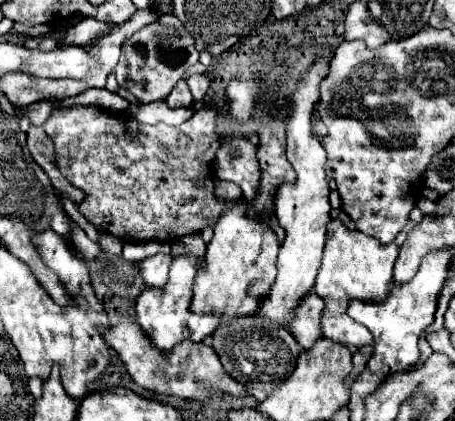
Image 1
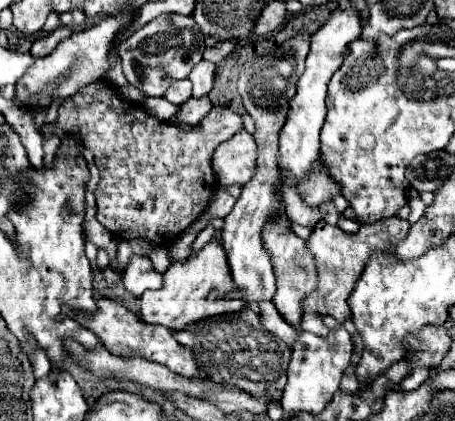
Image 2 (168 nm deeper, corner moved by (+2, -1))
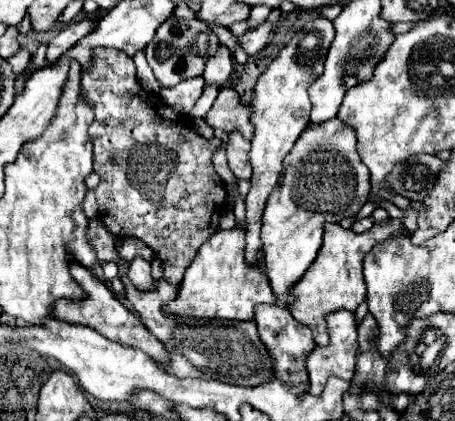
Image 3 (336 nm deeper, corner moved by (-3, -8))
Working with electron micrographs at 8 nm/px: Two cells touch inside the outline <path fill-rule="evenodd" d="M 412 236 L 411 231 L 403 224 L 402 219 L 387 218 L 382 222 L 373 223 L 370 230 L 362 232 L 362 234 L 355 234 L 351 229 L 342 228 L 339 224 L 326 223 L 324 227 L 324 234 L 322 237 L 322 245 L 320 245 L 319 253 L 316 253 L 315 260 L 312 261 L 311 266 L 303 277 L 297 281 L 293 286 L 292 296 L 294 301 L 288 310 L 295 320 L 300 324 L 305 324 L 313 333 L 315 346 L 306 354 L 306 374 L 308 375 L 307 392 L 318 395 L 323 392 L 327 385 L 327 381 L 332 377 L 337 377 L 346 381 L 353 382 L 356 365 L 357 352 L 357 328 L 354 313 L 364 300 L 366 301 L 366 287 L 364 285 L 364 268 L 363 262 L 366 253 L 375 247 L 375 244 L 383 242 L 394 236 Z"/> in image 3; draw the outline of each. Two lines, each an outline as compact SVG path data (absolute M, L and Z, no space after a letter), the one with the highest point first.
M391 217L382 222L373 223L372 228L366 232L362 232L362 234L355 234L351 229L346 230L339 224L325 224L322 245L320 245L319 253L316 253L315 260L312 261L309 269L303 273L303 277L297 281L295 286L293 286L292 296L294 296L294 301L291 306L288 306L288 310L291 311L293 318L298 320L300 324L305 324L305 326L310 328L316 345L325 347L327 345L329 346L329 343L331 342L326 323L327 315L342 310L355 312L358 308L357 306L359 306L364 300L366 301L366 287L364 285L363 272L363 262L366 253L371 251L371 248L374 248L375 244L400 235L410 237L412 236L412 233L403 224L402 219Z
M348 310L336 311L327 315L326 323L331 341L329 346L323 347L315 345L312 347L312 350L306 354L304 367L306 367L306 374L308 375L307 392L310 392L310 394L321 394L327 385L327 381L332 379L332 377L353 382L356 368L355 356L358 350L358 326L355 322L354 313Z

